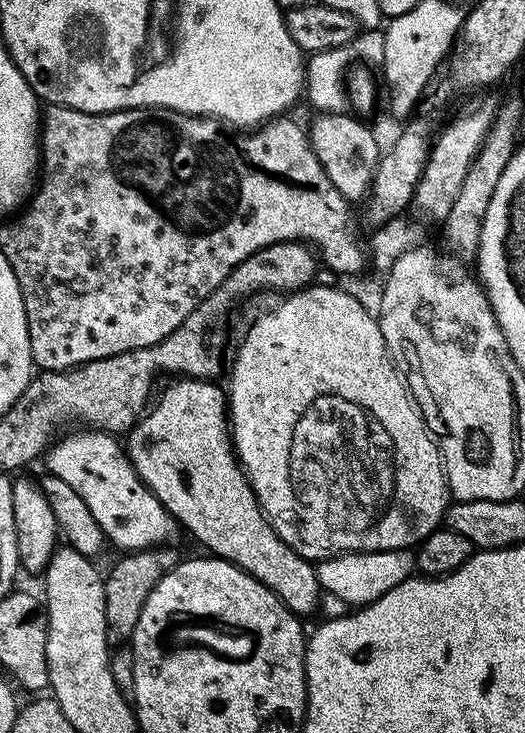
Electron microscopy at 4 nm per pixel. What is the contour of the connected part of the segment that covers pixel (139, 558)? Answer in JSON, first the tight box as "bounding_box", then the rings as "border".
{"bounding_box":[104,546,180,647],"border":[[[172,546],[144,549],[121,555],[121,559],[105,575],[104,593],[106,594],[106,624],[109,647],[121,647],[127,643],[137,628],[138,615],[142,612],[146,599],[154,586],[179,564],[180,554]]]}

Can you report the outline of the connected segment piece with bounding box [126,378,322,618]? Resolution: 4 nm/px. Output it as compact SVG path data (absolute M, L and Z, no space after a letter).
M176 378L171 381L172 384L164 393L155 397L154 403L149 407L148 411L141 416L139 422L132 427L132 431L126 436L126 451L128 459L132 462L132 467L140 476L142 483L150 489L158 498L158 502L162 502L162 506L166 506L166 510L172 517L179 522L181 529L185 533L189 532L198 543L204 548L209 548L213 557L229 560L231 564L236 564L244 572L250 573L258 582L262 582L262 586L266 586L283 602L283 604L296 613L301 618L307 618L312 611L320 604L320 596L322 597L322 589L320 579L316 577L316 568L313 561L302 558L293 548L286 546L286 542L282 542L282 538L278 536L275 530L270 526L270 522L264 516L264 511L260 509L260 504L256 500L256 495L252 489L252 483L248 481L244 475L243 468L240 467L236 458L236 449L232 447L232 437L230 435L230 417L228 415L228 402L226 392L223 387L220 388L216 382L212 380L194 380L191 378Z

